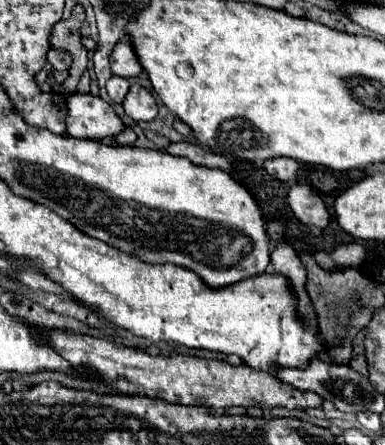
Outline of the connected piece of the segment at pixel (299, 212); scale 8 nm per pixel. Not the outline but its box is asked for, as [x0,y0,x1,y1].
[288,184,330,228]

